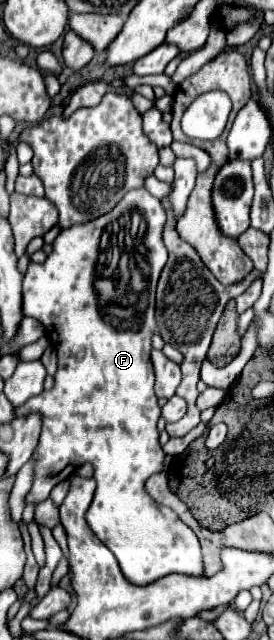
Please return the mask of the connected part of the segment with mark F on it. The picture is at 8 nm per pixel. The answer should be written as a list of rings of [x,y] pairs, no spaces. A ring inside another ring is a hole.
[[[146,188],[130,190],[112,212],[92,222],[60,230],[52,244],[52,254],[46,258],[44,264],[34,264],[30,260],[30,254],[26,252],[28,272],[22,282],[22,314],[32,316],[44,324],[46,334],[58,354],[58,372],[54,376],[56,386],[16,408],[16,416],[24,416],[30,412],[42,414],[42,434],[34,452],[34,458],[38,458],[36,476],[26,502],[46,500],[54,486],[73,473],[73,468],[86,462],[92,464],[98,488],[94,492],[92,506],[88,508],[86,522],[92,532],[112,550],[126,580],[136,586],[148,586],[156,578],[174,572],[202,576],[202,554],[196,534],[172,510],[156,504],[144,490],[148,478],[165,468],[164,450],[158,442],[160,432],[156,428],[160,406],[154,394],[154,368],[150,362],[152,334],[156,332],[154,292],[158,276],[168,258],[166,246],[162,242],[164,222],[164,208],[152,194],[148,194]],[[106,228],[118,232],[112,244],[118,242],[122,244],[122,248],[116,250],[116,254],[120,256],[118,264],[106,276],[108,288],[100,288],[102,272],[98,274],[96,270],[102,252],[100,242]]]

